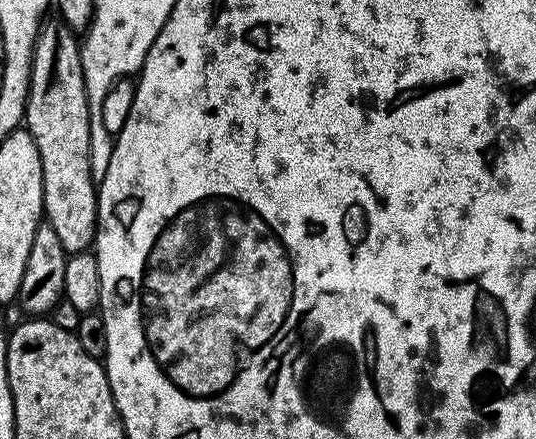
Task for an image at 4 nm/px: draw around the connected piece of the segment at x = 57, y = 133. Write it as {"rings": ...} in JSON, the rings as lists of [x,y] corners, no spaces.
{"rings":[[[49,17],[42,22],[40,31],[37,32],[37,43],[33,46],[33,64],[29,74],[29,96],[25,99],[24,126],[31,133],[35,145],[39,149],[41,158],[40,166],[43,169],[43,219],[52,229],[55,229],[56,236],[65,250],[66,256],[78,255],[81,251],[90,250],[94,246],[97,237],[97,187],[95,180],[91,177],[91,161],[89,160],[89,150],[91,149],[91,129],[89,128],[89,114],[87,113],[87,93],[83,85],[83,65],[81,64],[81,44],[78,36],[69,30],[67,24]]]}

